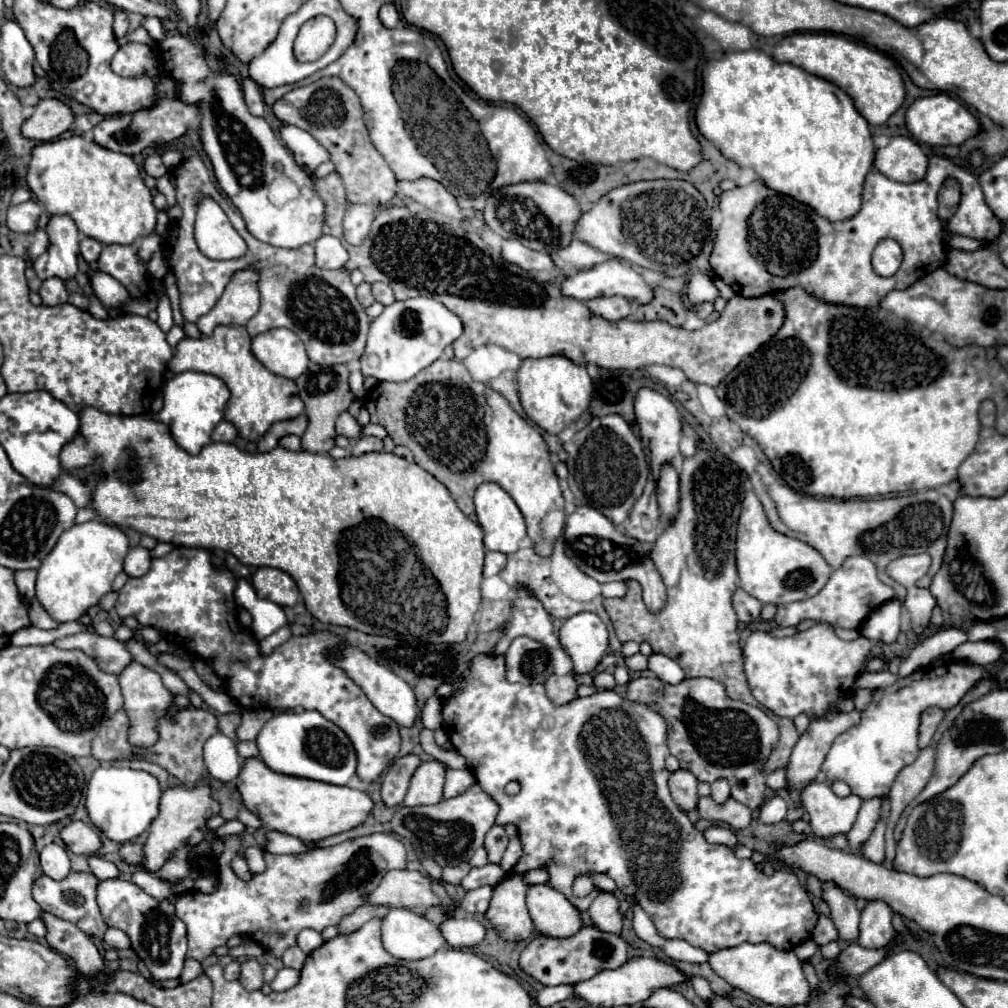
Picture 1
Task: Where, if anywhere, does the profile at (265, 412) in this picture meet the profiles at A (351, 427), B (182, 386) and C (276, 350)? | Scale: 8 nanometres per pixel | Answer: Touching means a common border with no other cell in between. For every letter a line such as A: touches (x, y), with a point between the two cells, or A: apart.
A: apart
B: touches (217, 377)
C: touches (265, 366)

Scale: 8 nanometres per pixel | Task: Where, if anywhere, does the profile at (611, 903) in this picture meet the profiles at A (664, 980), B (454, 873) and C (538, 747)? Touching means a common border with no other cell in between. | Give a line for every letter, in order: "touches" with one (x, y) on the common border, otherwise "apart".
A: apart
B: apart
C: touches (592, 901)

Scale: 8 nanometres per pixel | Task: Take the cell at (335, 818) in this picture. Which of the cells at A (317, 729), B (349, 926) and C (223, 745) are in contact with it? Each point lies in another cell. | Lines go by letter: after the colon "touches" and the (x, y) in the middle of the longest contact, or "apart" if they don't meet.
A: touches (299, 776)
B: apart
C: touches (240, 771)

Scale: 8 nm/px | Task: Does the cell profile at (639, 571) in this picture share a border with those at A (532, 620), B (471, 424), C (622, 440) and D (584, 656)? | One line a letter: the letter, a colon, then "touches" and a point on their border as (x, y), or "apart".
A: apart
B: touches (564, 524)
C: touches (601, 513)
D: apart

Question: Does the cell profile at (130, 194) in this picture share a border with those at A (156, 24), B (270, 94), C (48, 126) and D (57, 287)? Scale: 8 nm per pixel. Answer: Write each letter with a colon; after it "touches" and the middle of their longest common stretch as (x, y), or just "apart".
A: apart
B: apart
C: touches (51, 140)
D: apart

